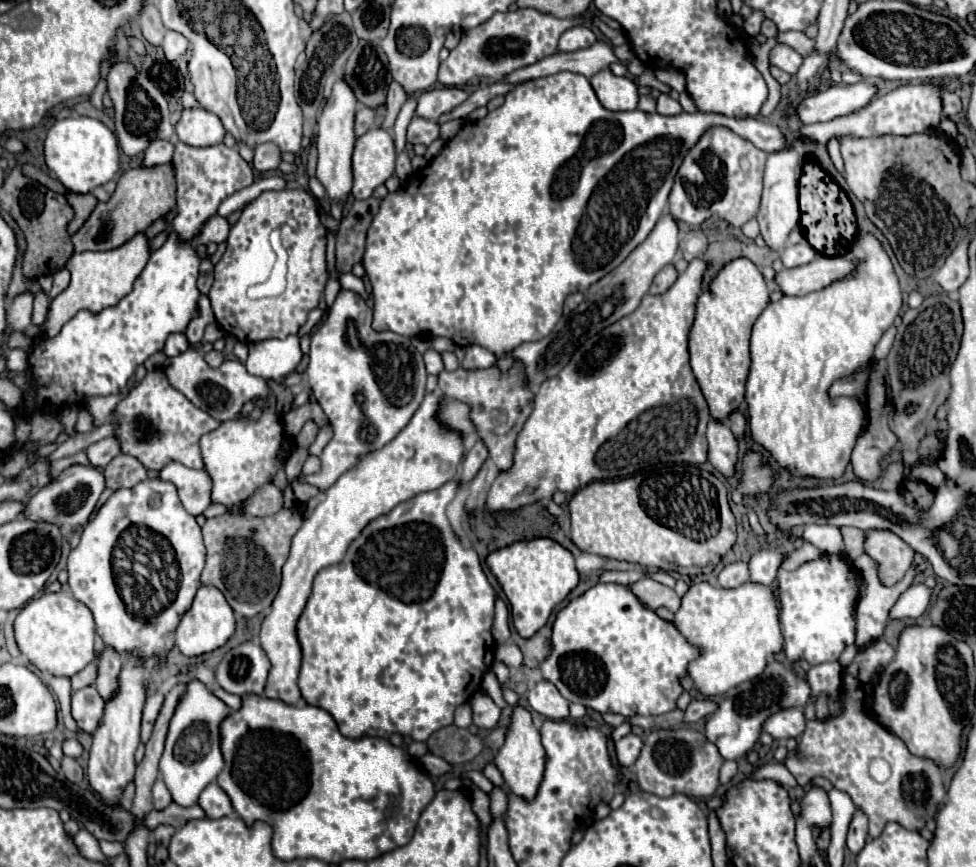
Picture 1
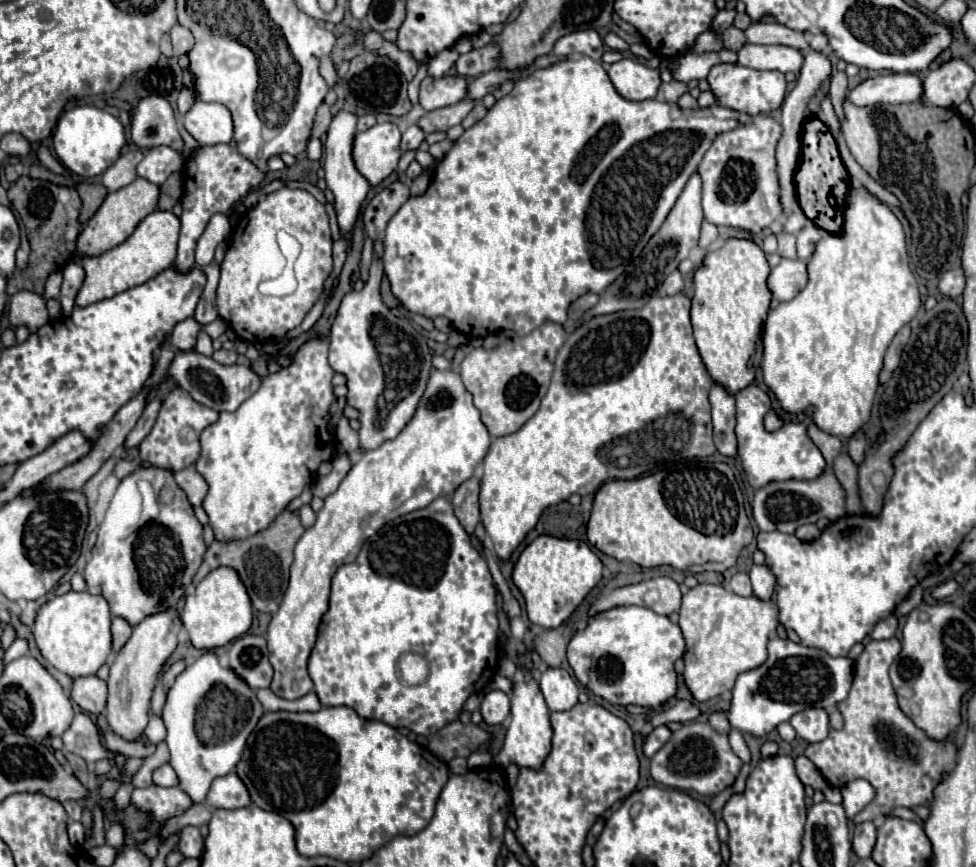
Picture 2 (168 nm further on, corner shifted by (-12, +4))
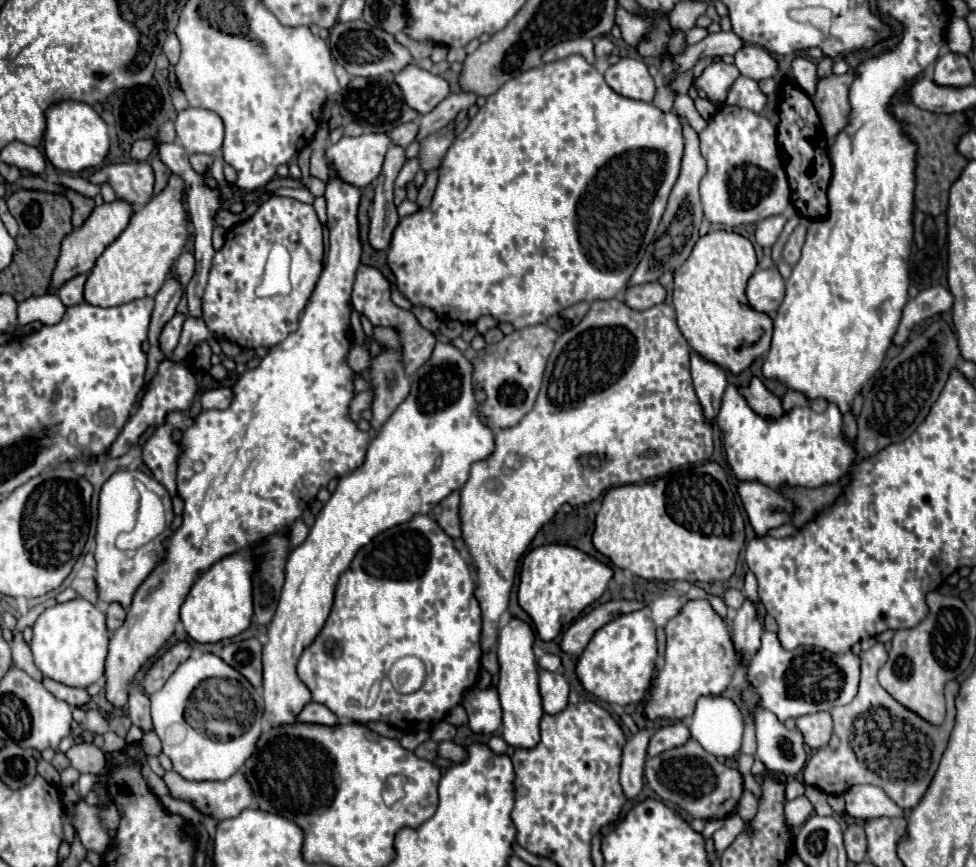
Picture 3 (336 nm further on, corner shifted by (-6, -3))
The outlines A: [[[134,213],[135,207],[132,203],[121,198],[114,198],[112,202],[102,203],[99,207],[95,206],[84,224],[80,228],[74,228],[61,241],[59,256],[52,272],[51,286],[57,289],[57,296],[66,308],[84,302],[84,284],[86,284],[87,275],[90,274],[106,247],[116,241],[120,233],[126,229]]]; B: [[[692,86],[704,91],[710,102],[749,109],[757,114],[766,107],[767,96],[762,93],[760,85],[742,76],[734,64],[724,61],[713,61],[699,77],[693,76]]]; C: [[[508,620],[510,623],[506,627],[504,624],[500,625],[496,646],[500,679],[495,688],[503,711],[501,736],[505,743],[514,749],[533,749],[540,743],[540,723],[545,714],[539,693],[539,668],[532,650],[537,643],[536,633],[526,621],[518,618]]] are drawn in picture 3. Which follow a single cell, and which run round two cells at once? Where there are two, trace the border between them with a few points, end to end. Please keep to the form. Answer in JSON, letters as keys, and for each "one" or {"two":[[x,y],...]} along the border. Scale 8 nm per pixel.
{"A":{"two":[[86,275],[80,273],[72,276],[57,290]]},"B":{"two":[[740,75],[727,88],[724,99],[725,103]]},"C":"one"}

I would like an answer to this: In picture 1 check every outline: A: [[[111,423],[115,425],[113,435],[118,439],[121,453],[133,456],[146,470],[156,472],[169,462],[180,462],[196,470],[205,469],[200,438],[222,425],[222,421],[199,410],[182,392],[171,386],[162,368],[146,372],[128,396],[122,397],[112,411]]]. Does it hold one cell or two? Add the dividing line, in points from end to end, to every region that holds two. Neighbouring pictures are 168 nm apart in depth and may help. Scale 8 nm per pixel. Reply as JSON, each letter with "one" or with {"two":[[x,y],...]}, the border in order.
{"A":"one"}

